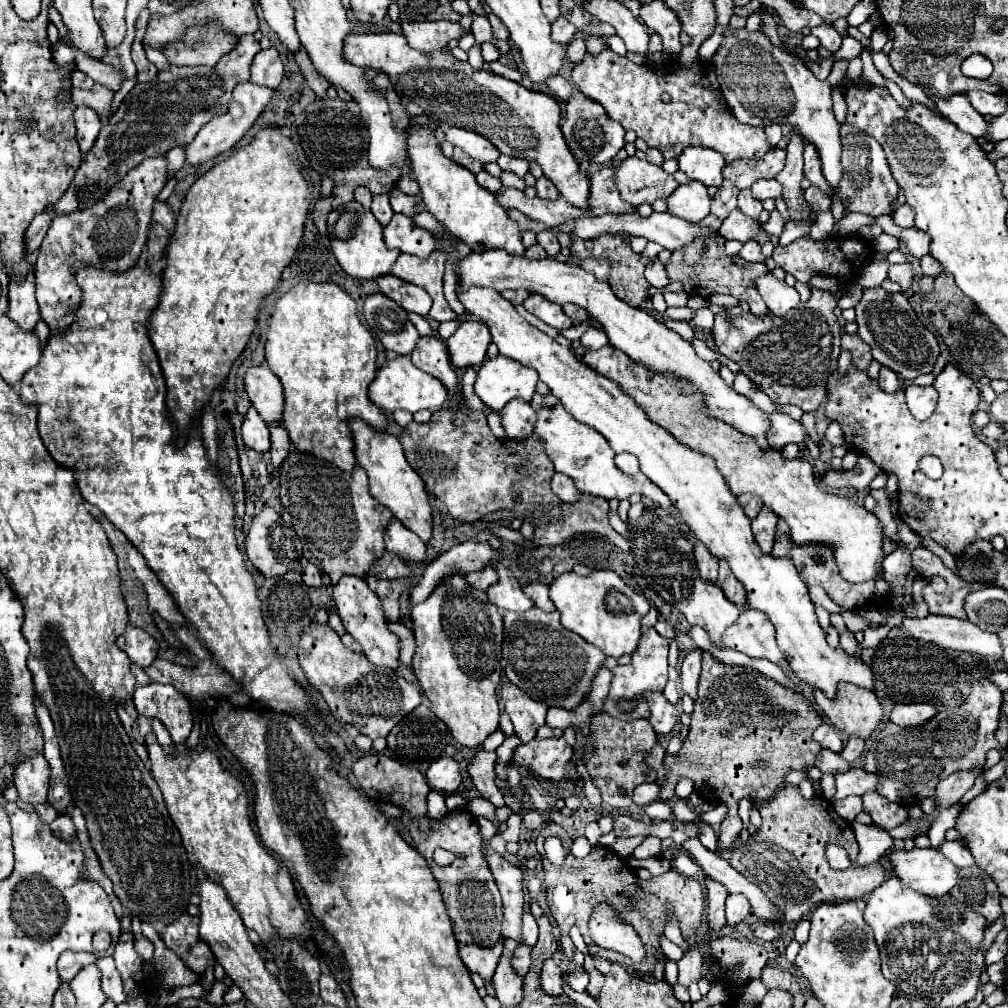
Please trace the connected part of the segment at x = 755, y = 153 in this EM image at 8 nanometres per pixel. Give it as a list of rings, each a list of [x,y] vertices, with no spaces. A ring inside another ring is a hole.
[[[605,47],[599,55],[585,53],[585,59],[573,67],[573,83],[585,95],[597,99],[607,115],[619,121],[625,131],[635,131],[649,147],[659,149],[665,159],[677,159],[683,149],[691,145],[711,147],[719,151],[727,163],[737,157],[759,159],[769,151],[763,129],[733,119],[719,91],[711,61],[699,59],[699,63],[687,69],[677,63],[677,55],[669,55],[663,67],[653,63],[635,65]]]

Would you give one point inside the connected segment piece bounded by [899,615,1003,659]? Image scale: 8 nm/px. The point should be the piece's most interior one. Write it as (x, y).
(947, 632)

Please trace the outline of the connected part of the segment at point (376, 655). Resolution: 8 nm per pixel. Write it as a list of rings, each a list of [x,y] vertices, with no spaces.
[[[343,577],[333,587],[333,601],[337,605],[337,613],[343,619],[347,633],[361,645],[365,657],[375,665],[385,665],[389,669],[399,669],[399,637],[389,631],[387,619],[383,615],[383,607],[379,597],[369,589],[369,585],[359,577]]]

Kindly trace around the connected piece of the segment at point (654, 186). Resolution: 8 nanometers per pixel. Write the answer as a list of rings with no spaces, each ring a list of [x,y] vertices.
[[[627,157],[617,167],[613,179],[621,199],[633,207],[641,203],[651,205],[655,199],[667,199],[679,185],[673,175],[637,157]]]

